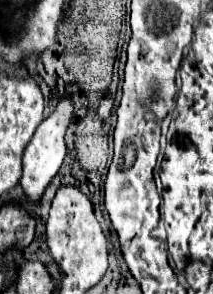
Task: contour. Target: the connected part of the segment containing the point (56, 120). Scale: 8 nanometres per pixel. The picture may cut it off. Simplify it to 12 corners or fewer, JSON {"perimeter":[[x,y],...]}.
{"perimeter":[[64,95],[36,129],[20,185],[38,201],[58,173],[74,103]]}

